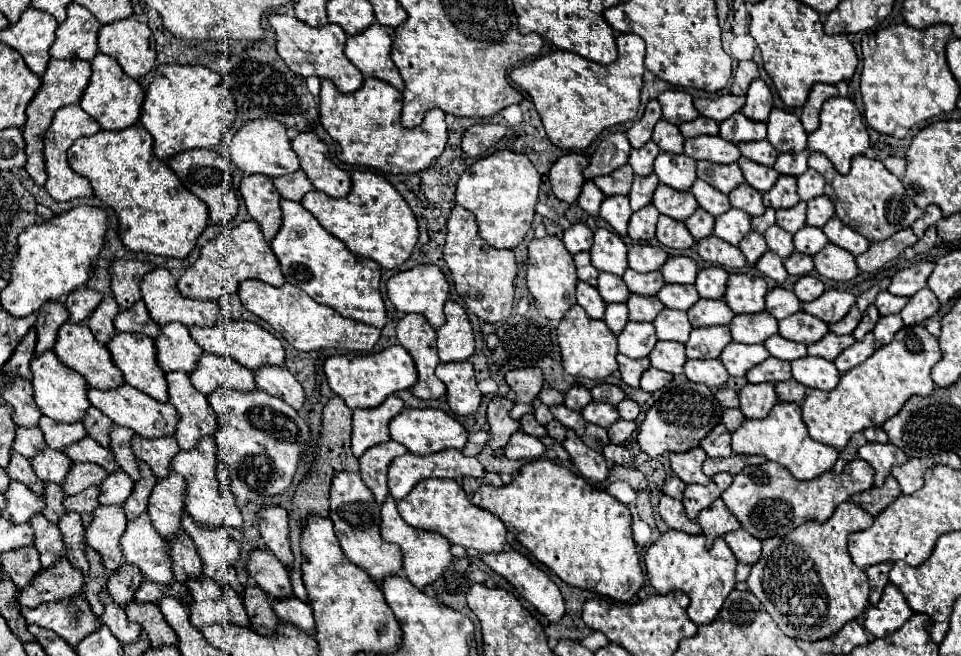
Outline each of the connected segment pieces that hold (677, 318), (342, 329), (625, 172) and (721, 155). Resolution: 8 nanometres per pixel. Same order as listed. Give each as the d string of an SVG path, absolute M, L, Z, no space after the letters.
M663 308L657 318L655 318L655 328L657 328L657 338L659 340L675 340L675 342L687 342L691 324L687 320L687 312L683 310L671 310Z
M245 280L239 284L237 294L239 294L241 304L249 312L257 314L261 320L271 324L271 328L279 332L297 350L309 352L309 350L319 350L319 348L337 348L337 350L347 350L347 352L369 352L381 336L379 328L351 320L351 318L343 318L337 310L311 300L305 292L301 292L293 284L283 284L275 288L259 280Z
M629 164L613 170L611 174L597 176L593 182L605 196L615 196L615 194L629 194L631 182L633 182L633 168Z
M695 136L685 140L685 154L693 160L709 160L717 164L737 162L741 152L733 142L723 140L721 136Z

